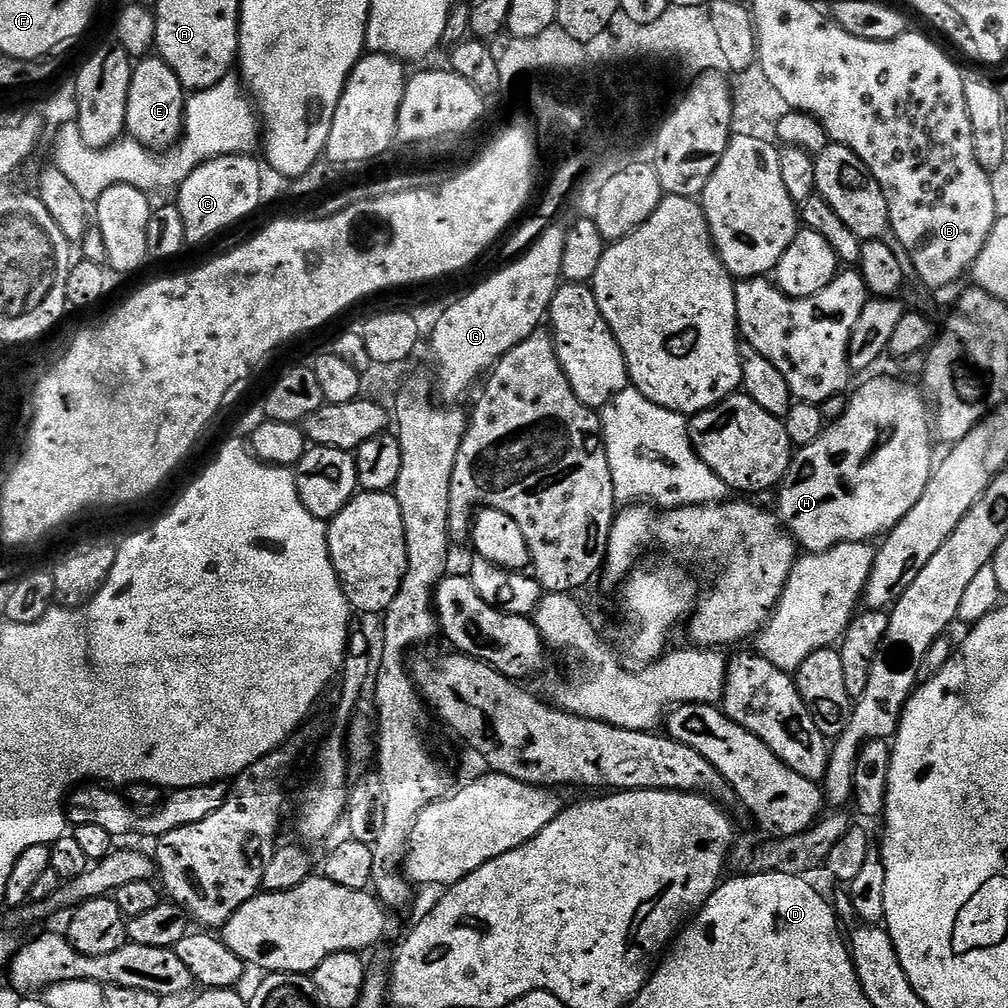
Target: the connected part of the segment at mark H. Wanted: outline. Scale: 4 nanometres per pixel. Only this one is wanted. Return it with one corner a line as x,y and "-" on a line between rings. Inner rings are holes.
876,376
873,380
866,381
856,393
854,393
855,391
851,393
848,408
840,415
840,419
829,423
819,438
799,449
793,455
792,465
788,468
788,473
784,475
784,479
778,488
778,493
780,492
778,515
784,527
791,532
797,545
805,553
828,552
834,545
841,542
875,541
875,536
880,538
889,533
894,526
898,526
898,522
902,518
906,518
906,514
910,514
910,510
914,510
914,506
918,506
918,498
922,498
934,469
934,459
932,460
934,424
930,419
929,401
926,399
925,393
919,387
917,388
912,384
903,384
900,380
891,380
888,376

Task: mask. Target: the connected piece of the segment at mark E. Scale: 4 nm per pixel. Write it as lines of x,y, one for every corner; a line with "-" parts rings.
144,58
132,69
130,94
126,98
127,135
153,150
167,150
180,139
184,131
186,89
178,82
178,74
159,58

